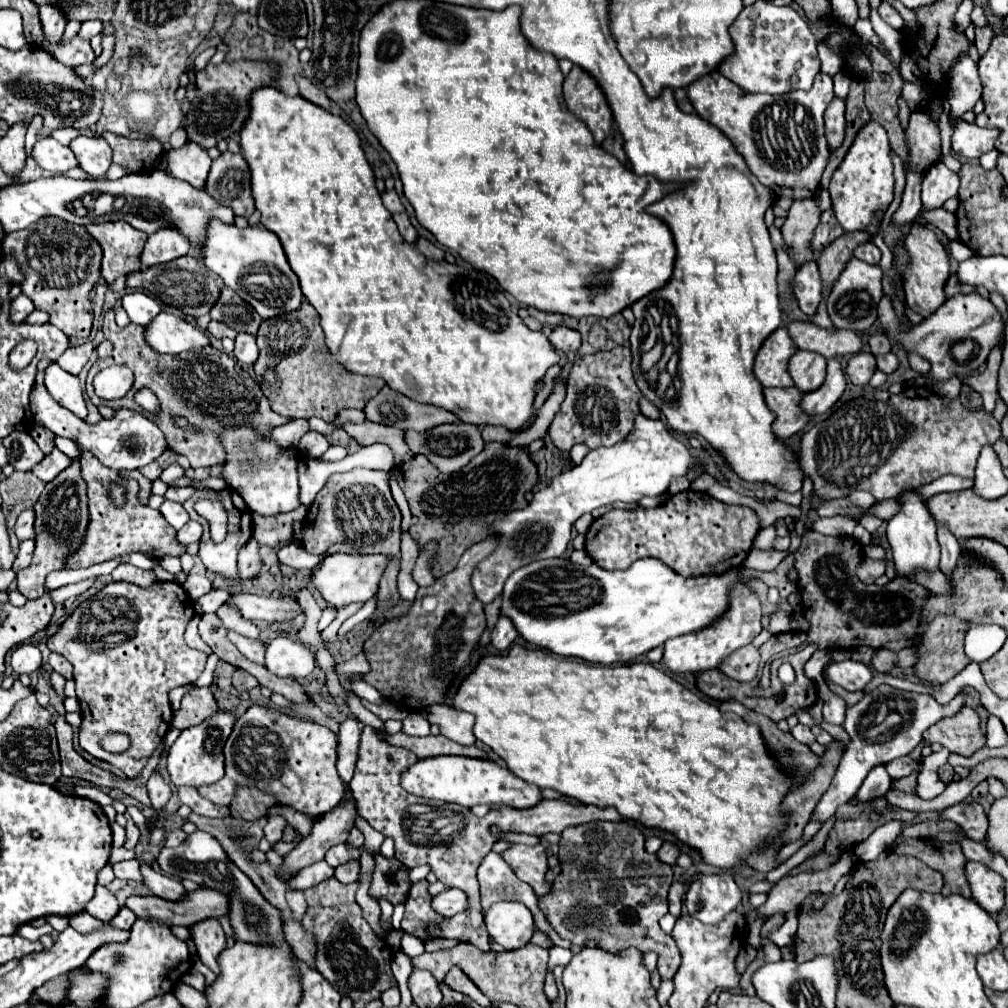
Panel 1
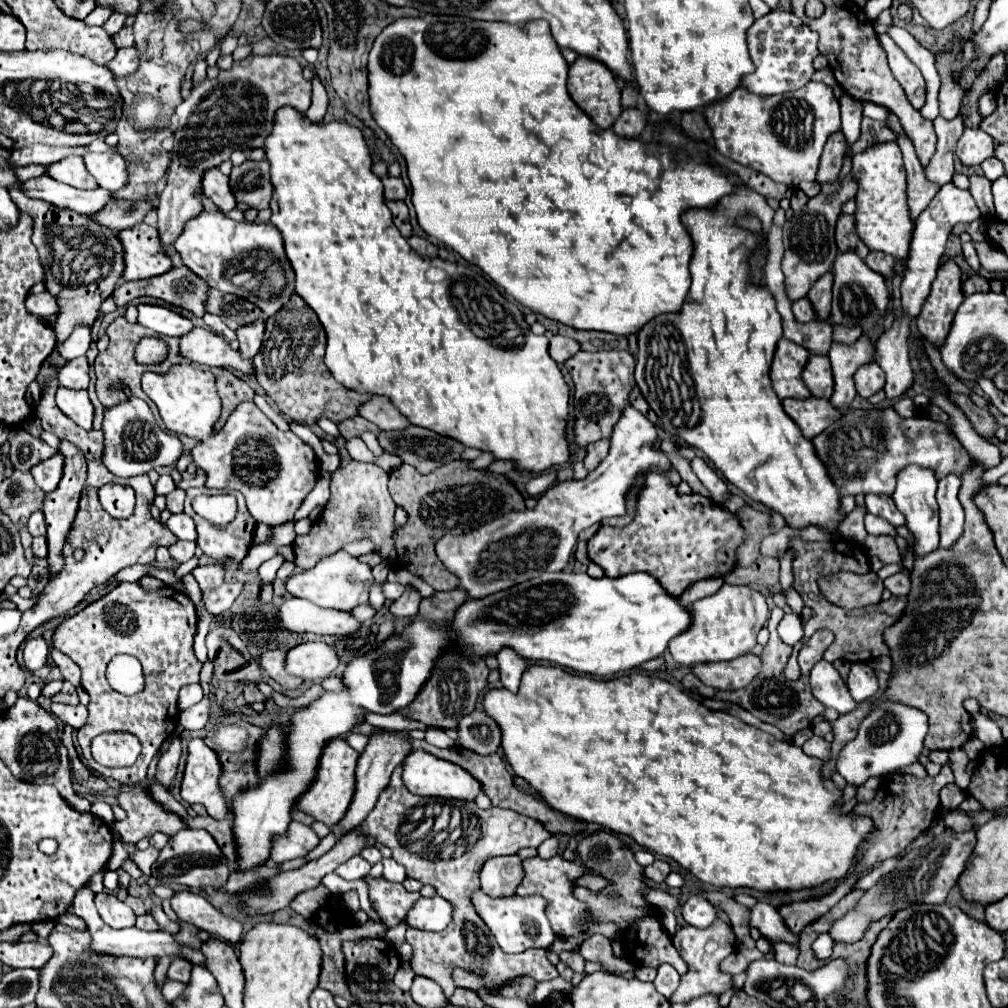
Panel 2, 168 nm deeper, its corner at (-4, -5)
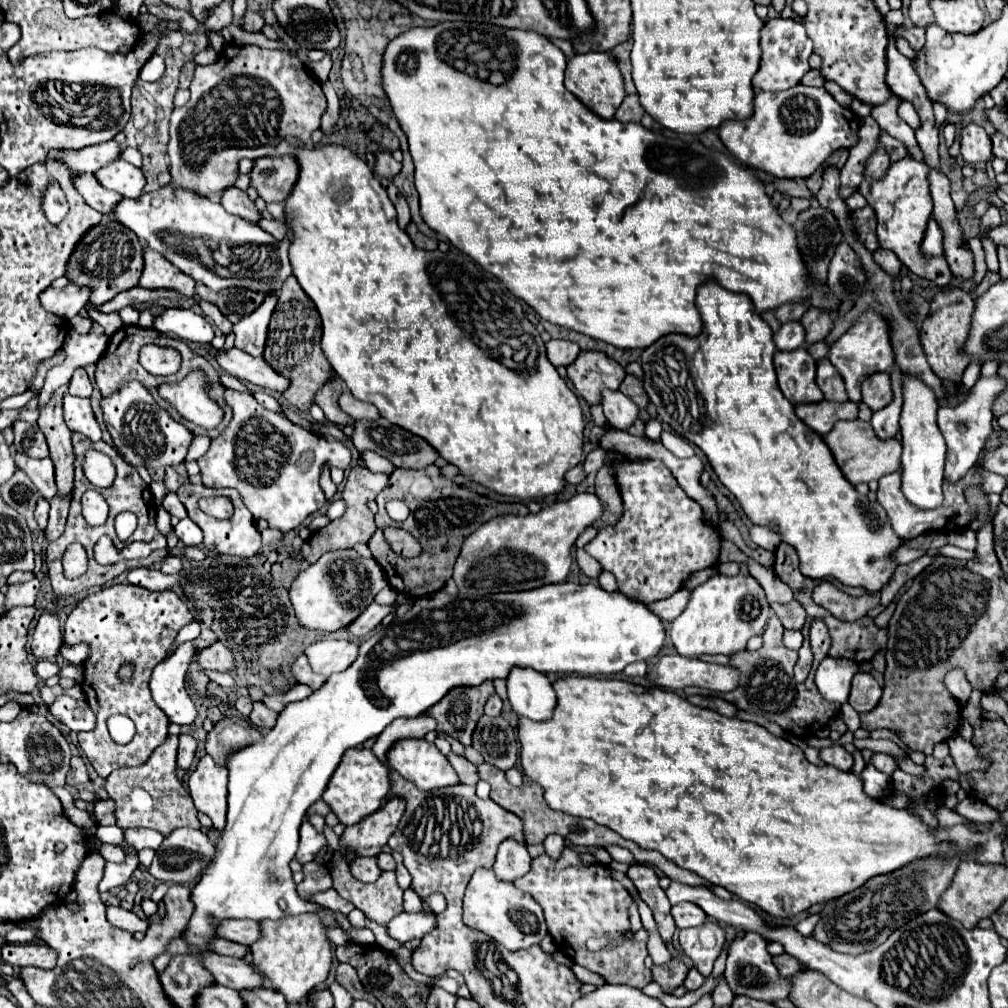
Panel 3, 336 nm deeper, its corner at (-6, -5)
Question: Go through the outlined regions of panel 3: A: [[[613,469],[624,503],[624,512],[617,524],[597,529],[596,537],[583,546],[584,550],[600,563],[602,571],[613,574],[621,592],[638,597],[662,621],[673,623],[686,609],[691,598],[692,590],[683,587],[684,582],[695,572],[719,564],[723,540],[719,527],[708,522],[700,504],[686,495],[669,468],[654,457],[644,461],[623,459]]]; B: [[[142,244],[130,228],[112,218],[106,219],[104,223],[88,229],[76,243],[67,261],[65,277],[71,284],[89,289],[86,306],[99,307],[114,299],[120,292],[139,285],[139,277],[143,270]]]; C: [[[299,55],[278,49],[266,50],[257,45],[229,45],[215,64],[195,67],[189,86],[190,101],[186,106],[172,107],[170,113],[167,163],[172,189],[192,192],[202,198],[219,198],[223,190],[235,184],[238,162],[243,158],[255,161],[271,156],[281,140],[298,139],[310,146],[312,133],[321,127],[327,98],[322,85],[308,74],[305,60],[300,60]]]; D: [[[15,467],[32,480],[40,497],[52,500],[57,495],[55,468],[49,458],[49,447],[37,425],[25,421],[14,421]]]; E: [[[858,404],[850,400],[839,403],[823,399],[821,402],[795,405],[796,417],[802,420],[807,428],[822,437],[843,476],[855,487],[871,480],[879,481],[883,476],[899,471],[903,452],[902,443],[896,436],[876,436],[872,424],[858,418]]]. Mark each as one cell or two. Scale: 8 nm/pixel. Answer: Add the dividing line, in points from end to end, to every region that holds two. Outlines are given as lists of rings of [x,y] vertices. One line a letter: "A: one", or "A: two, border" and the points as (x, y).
A: two, border (682, 587), (668, 597), (657, 599), (648, 605)
B: one
C: one
D: two, border (17, 452), (20, 451), (25, 455), (37, 458), (48, 457)
E: two, border (857, 418), (840, 419), (823, 437)

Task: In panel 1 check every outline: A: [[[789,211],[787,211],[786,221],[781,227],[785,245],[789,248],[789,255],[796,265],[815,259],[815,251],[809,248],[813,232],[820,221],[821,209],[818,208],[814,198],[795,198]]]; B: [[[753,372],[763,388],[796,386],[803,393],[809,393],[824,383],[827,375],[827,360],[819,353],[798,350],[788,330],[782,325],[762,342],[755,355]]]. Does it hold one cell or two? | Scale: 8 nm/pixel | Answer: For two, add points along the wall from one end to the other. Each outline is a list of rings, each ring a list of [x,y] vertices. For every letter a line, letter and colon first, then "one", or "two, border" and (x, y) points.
A: one
B: two, border (798, 350), (788, 359), (786, 367), (794, 385)

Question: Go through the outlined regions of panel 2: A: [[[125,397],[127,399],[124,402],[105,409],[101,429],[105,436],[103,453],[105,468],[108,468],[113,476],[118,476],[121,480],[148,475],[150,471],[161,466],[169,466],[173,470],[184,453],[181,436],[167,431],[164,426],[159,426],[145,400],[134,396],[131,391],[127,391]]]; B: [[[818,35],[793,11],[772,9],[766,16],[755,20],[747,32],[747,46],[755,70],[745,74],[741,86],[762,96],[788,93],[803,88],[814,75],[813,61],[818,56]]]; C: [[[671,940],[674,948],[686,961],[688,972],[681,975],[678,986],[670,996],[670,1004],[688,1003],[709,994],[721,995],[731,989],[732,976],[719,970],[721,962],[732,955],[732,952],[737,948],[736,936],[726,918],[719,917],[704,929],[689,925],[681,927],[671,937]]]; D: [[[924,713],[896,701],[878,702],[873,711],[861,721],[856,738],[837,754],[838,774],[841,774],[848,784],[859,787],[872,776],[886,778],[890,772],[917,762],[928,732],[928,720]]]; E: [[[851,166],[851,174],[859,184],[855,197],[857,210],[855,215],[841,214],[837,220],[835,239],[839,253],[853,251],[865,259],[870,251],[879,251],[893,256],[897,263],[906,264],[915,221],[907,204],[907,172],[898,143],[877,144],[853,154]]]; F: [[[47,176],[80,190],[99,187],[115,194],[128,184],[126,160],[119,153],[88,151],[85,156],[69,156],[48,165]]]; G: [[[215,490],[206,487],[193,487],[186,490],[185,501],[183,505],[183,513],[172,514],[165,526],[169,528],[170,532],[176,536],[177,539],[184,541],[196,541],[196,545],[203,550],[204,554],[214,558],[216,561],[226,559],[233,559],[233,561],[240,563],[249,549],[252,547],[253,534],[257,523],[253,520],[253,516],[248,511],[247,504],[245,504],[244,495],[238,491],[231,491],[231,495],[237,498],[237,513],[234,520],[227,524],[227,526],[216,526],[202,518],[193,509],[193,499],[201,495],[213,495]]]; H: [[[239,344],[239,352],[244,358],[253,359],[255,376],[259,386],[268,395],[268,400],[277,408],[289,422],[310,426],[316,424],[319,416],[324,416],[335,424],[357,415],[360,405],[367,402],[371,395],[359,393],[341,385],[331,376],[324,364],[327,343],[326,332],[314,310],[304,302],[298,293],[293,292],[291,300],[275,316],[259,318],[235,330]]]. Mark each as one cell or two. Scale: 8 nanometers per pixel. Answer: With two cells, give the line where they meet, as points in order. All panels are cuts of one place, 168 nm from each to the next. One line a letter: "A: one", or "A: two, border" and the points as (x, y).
A: one
B: one
C: one
D: one
E: two, border (855, 215), (856, 235), (871, 250)
F: two, border (83, 157), (85, 168), (99, 186)
G: two, border (183, 513), (194, 523), (196, 541)
H: two, border (266, 318), (261, 345), (253, 359)

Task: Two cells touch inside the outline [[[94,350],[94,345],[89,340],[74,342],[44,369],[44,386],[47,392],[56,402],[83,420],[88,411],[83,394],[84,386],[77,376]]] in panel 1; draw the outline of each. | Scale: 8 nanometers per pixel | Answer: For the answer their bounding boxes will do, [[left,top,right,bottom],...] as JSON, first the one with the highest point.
[[56,340,94,376],[44,359,88,419]]

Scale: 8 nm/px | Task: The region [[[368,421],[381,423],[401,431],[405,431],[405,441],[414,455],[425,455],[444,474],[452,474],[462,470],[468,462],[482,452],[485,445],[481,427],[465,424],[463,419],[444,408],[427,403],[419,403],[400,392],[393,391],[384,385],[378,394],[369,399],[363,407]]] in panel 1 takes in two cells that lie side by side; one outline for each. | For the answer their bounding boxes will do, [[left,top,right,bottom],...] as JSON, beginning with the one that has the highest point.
[[363,385,465,431],[405,424,485,474]]

